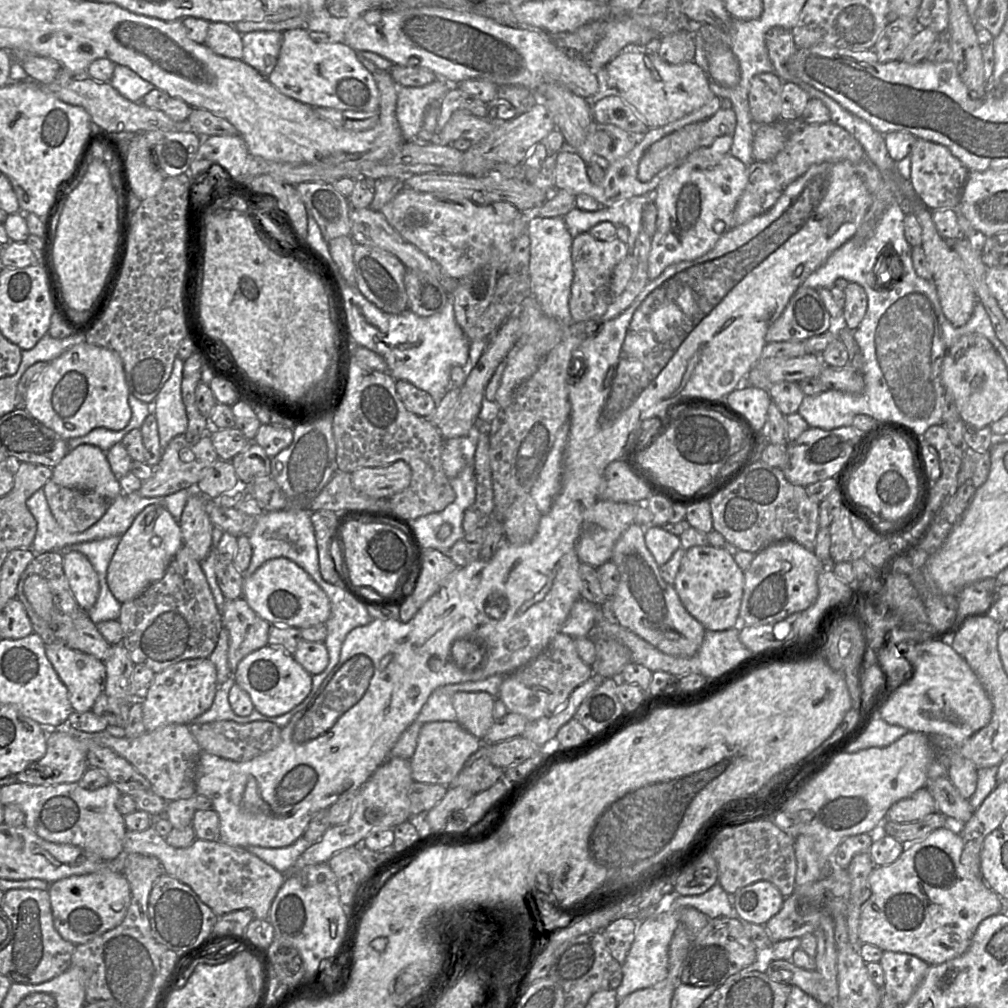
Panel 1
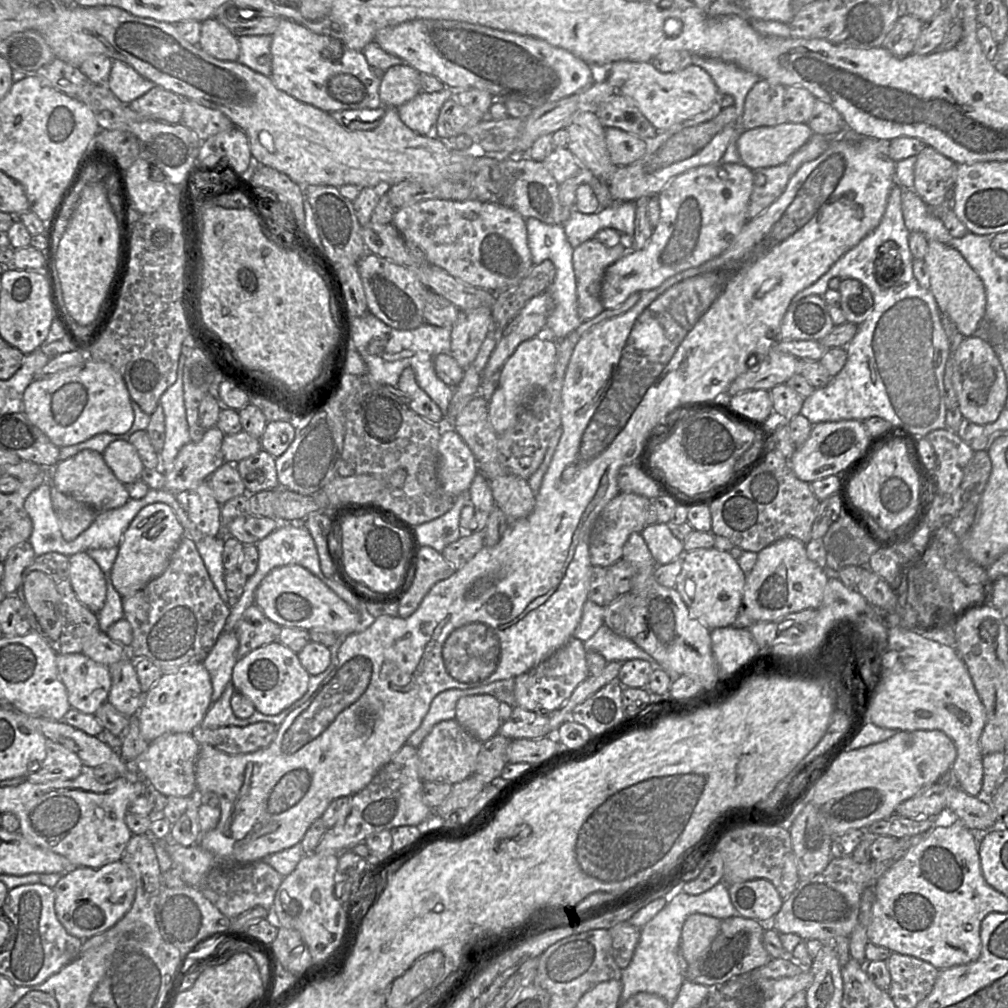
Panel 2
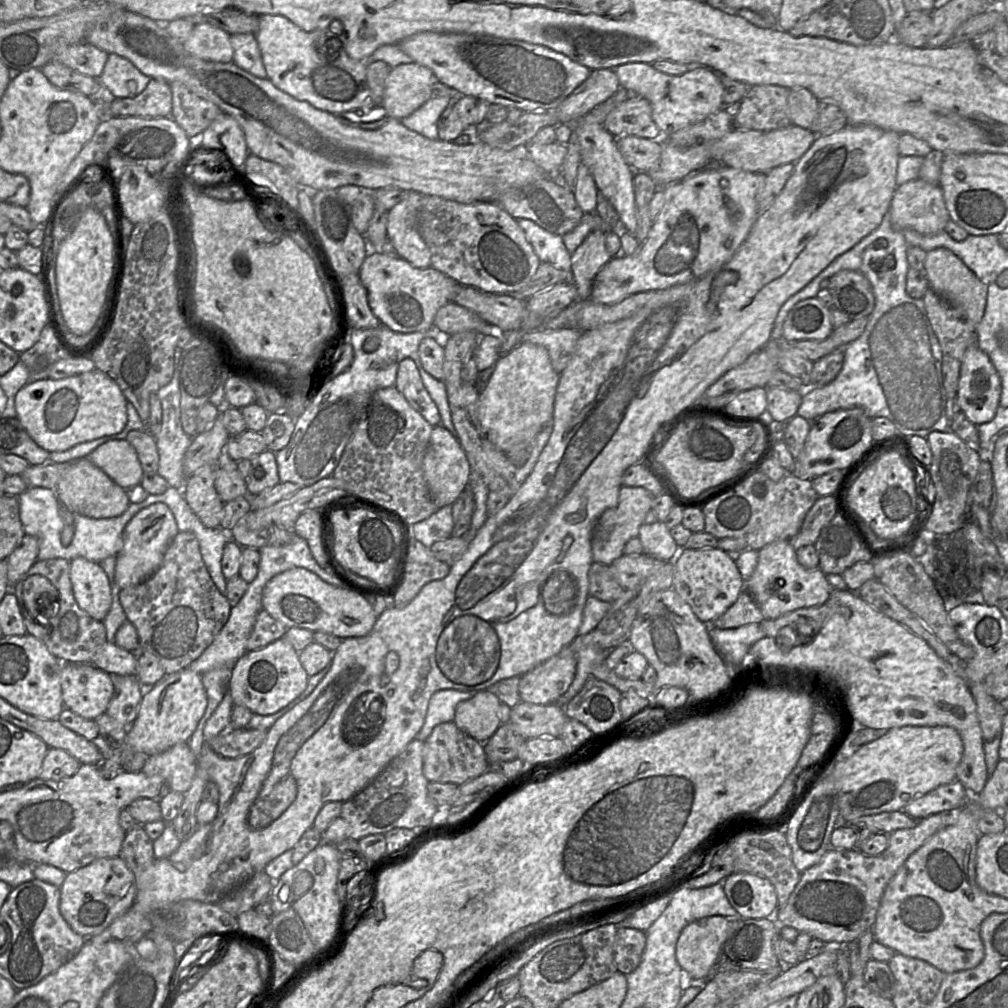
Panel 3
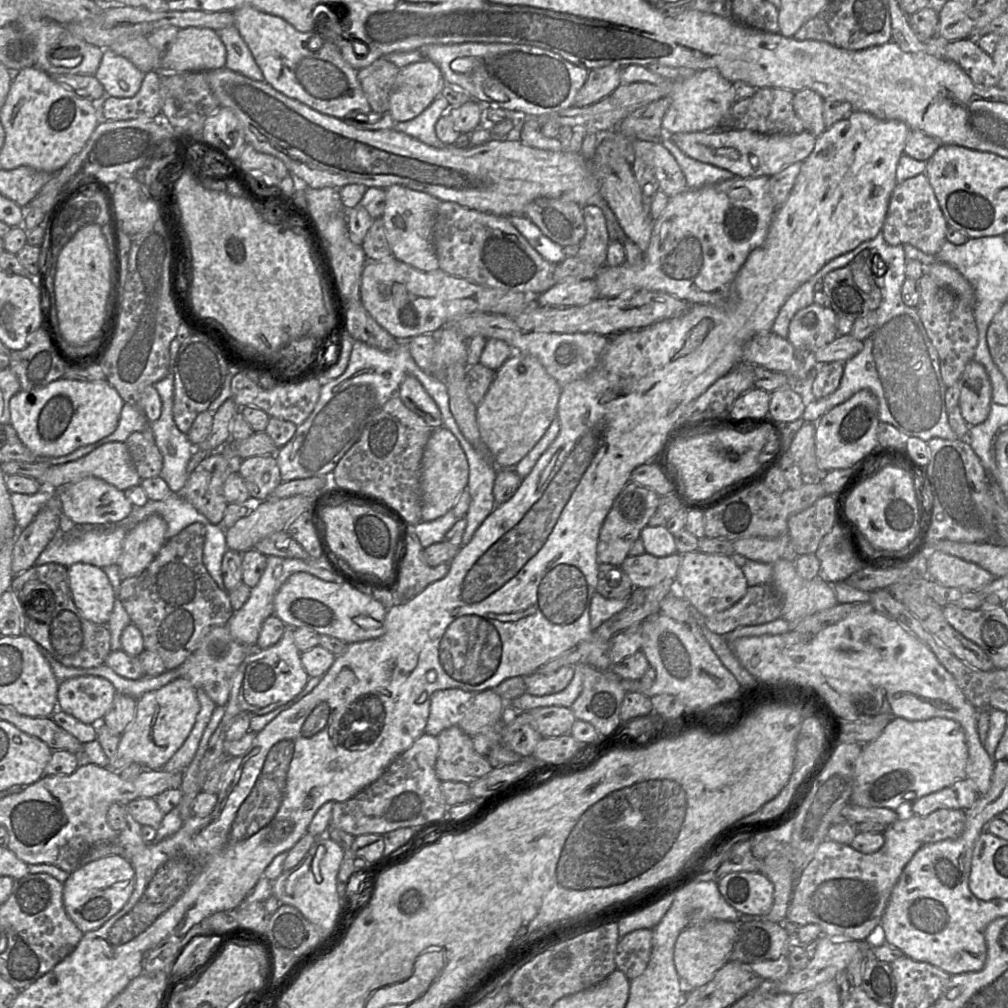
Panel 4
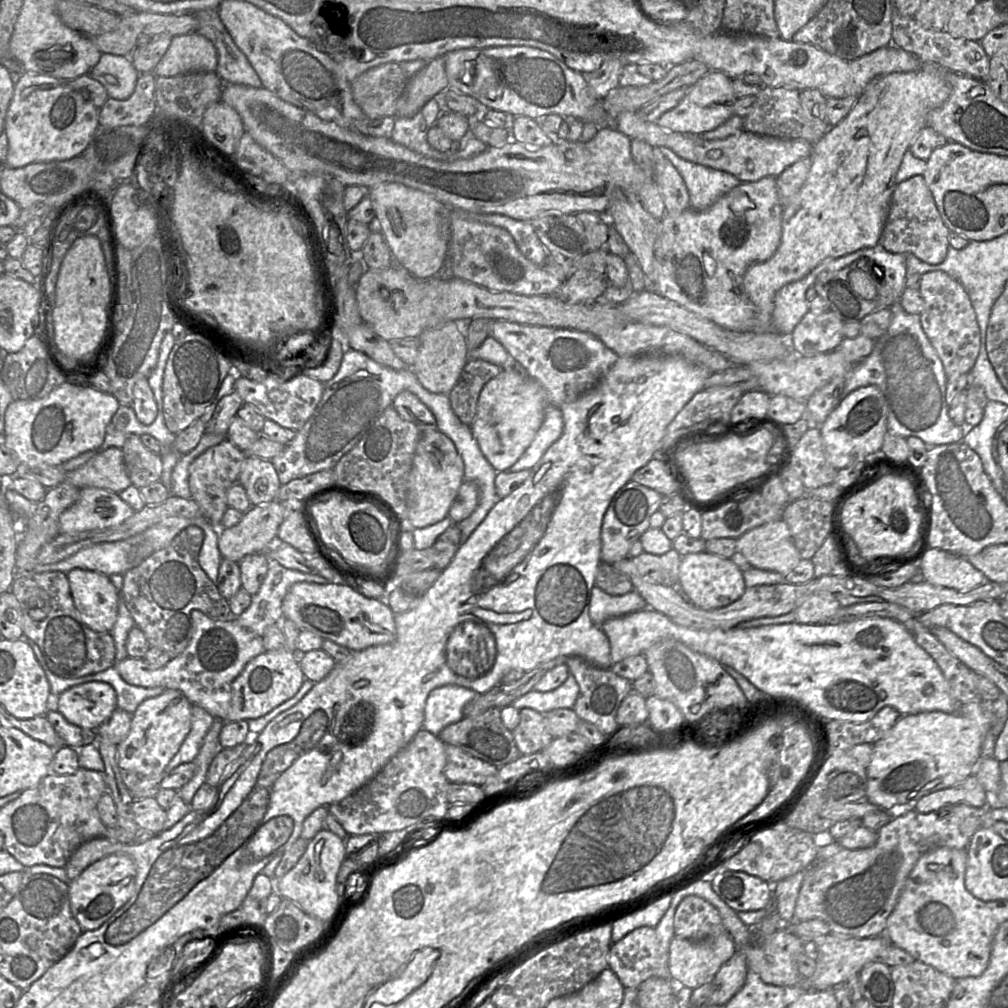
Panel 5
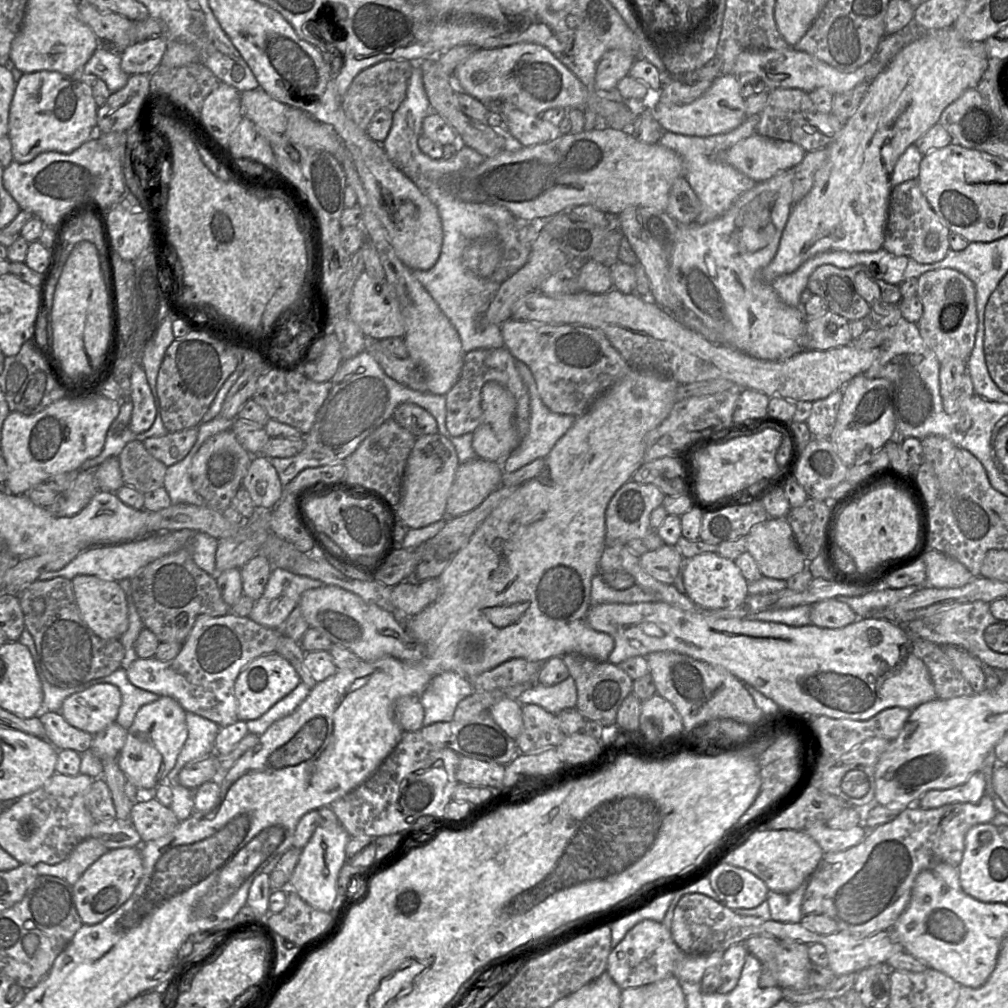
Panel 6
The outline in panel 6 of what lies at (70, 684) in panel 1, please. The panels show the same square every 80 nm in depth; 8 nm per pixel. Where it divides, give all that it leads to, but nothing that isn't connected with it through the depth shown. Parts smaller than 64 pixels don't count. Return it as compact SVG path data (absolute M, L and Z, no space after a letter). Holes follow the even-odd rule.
M94 684L68 696L63 701L61 714L71 726L94 736L116 722L121 703L117 686Z

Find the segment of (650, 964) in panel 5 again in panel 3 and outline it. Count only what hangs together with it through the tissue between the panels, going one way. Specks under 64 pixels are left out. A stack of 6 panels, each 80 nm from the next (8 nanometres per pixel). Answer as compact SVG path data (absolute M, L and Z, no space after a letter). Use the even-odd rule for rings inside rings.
M618 928L614 944L614 962L619 972L627 975L640 964L646 946L646 932Z

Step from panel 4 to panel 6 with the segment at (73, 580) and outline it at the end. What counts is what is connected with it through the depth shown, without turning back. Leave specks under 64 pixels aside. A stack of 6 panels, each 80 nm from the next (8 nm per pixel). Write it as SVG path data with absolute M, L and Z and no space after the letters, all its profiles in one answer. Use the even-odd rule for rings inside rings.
M77 575L71 581L77 607L86 625L102 639L119 640L129 625L127 599L119 583L92 575Z

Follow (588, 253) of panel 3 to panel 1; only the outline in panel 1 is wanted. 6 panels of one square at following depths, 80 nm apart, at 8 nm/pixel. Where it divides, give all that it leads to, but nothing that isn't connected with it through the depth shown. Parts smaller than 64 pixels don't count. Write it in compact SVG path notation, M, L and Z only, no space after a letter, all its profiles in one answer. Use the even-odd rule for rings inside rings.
M589 232L579 234L573 239L572 262L574 277L571 286L569 309L574 322L599 318L605 314L613 301L611 279L617 264L629 255L628 246L618 237L612 241L600 241Z

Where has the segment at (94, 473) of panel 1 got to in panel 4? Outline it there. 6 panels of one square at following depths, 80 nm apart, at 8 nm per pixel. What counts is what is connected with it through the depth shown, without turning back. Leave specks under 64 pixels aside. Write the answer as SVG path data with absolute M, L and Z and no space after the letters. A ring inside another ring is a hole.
M87 477L51 491L58 493L63 514L77 526L115 524L128 517L133 509L123 491L95 477Z

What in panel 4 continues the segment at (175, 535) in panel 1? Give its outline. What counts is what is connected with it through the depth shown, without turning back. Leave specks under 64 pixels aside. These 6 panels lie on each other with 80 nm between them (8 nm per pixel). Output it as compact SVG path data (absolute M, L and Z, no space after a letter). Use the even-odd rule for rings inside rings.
M151 515L126 534L117 564L122 580L141 574L150 565L167 542L166 532L165 520Z

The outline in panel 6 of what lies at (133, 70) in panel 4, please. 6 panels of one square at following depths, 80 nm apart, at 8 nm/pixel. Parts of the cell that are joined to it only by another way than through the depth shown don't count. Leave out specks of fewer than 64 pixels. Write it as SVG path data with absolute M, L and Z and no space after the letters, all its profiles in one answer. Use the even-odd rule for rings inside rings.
M100 45L85 63L82 71L94 74L102 79L111 93L123 88L130 75L125 73L120 66L120 53Z

